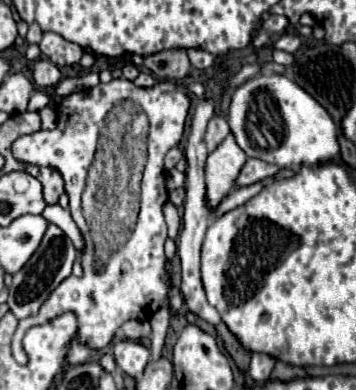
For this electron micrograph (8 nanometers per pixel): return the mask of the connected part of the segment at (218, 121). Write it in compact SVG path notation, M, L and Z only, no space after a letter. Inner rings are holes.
M215 113L213 119L209 119L207 123L207 131L205 131L205 143L207 143L207 151L213 151L229 133L229 123L227 117L221 113Z

